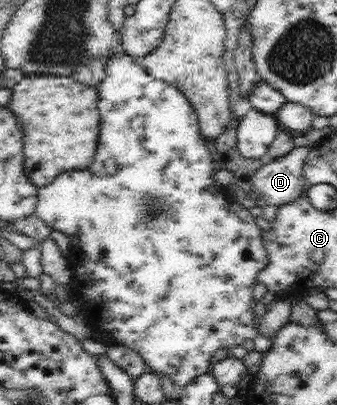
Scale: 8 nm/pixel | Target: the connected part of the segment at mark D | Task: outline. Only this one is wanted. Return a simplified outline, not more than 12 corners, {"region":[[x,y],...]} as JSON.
{"region":[[307,146],[259,168],[255,195],[279,207],[307,185]]}

